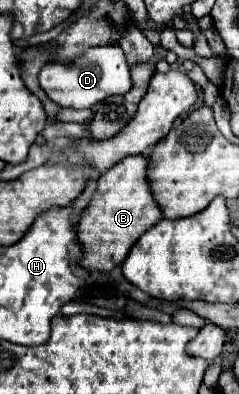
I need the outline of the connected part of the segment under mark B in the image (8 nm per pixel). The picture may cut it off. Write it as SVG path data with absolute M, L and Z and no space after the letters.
M129 156L117 166L113 166L107 174L103 174L97 182L97 190L87 204L85 212L81 214L77 236L83 246L83 258L81 266L85 270L111 270L124 261L131 246L139 240L143 232L147 232L151 226L155 226L163 212L155 204L147 178L147 158L145 156Z

